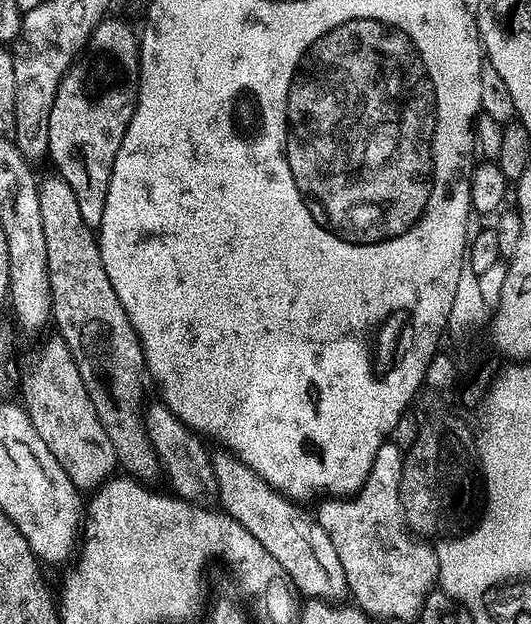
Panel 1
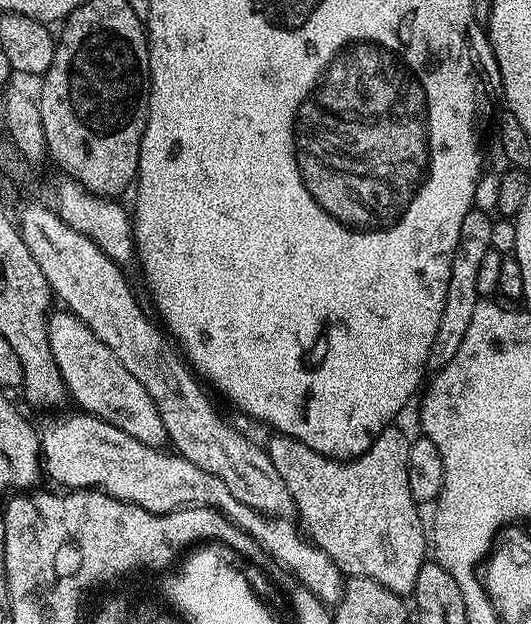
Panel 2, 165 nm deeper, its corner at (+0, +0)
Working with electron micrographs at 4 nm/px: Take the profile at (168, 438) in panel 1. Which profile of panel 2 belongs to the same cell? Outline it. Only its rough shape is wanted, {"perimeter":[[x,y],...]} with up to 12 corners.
{"perimeter":[[53,311],[54,362],[77,409],[151,448],[162,414],[114,350]]}

